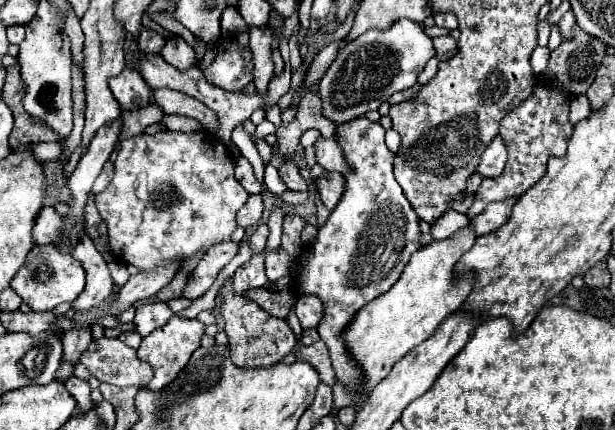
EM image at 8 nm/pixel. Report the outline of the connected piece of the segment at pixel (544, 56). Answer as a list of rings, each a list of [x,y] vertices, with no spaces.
[[[537,46],[535,50],[533,50],[533,54],[531,54],[531,68],[533,68],[533,72],[535,74],[541,74],[541,72],[545,72],[545,68],[547,68],[547,60],[549,60],[549,48],[541,48],[541,46]]]

